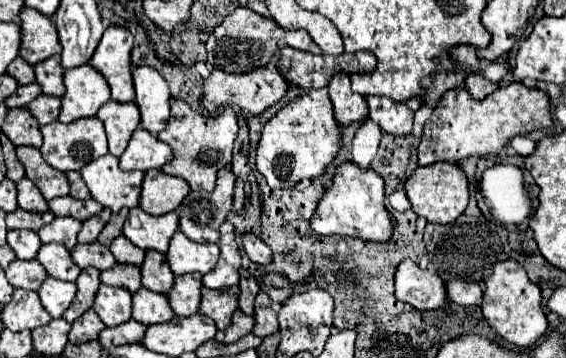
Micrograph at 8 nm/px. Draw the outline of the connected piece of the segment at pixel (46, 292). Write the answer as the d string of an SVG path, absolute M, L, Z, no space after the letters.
M48 277L42 283L42 287L38 289L38 295L42 299L42 305L46 307L46 311L50 311L52 317L62 317L66 307L76 297L76 283L68 283L68 281Z

